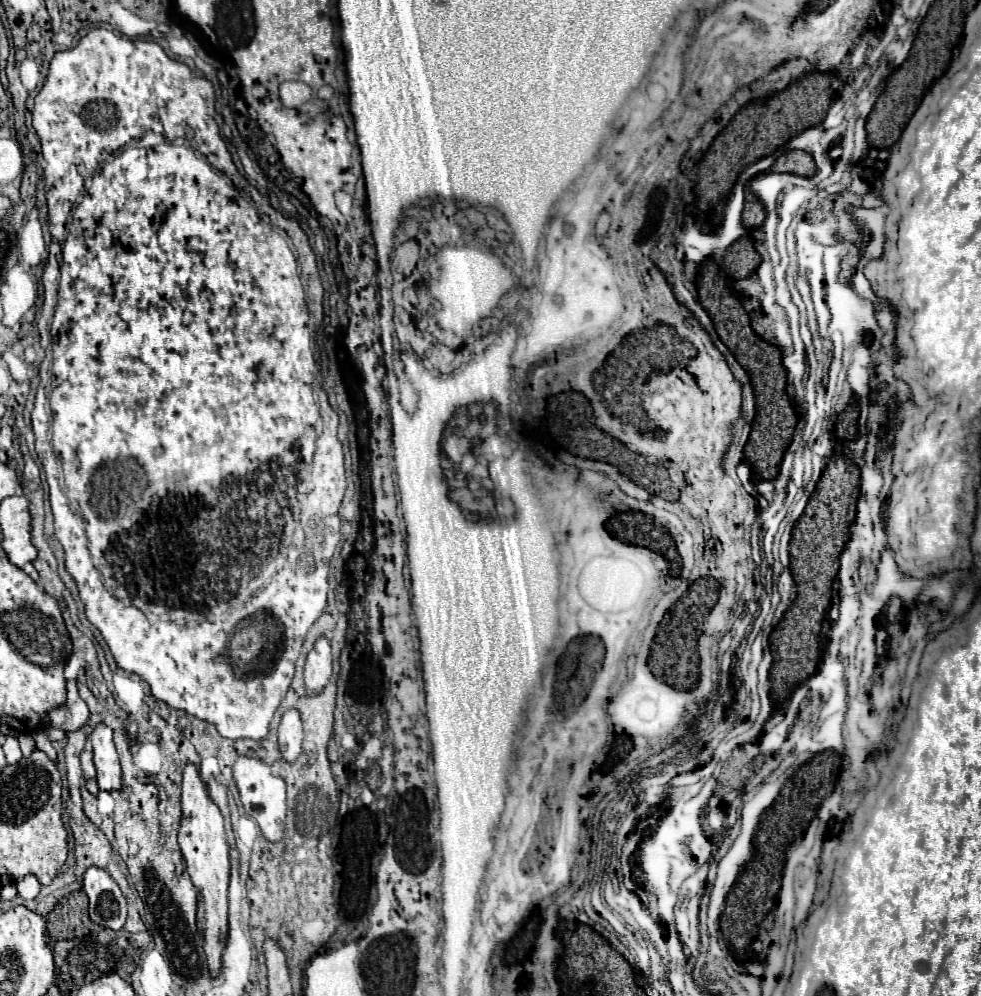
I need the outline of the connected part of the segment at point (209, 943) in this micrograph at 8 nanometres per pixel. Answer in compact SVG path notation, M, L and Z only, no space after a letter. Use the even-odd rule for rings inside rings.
M187 764L183 770L183 792L181 792L183 818L179 828L179 846L187 864L193 886L197 888L197 930L203 936L203 950L207 966L215 978L221 972L221 956L227 936L227 888L229 888L229 844L223 830L223 816L209 798L205 784L201 782L199 770Z

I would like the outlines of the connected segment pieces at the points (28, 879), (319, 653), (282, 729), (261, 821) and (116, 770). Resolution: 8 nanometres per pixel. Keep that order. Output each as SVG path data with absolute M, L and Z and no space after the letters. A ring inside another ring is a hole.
M25 876L15 882L17 886L17 892L21 898L29 900L29 898L35 898L41 891L41 884L37 882L35 876Z
M319 638L313 650L307 654L305 664L305 690L307 696L317 696L329 684L331 678L331 644L327 638Z
M287 710L279 724L279 750L285 762L295 762L301 754L303 728L297 710Z
M239 758L233 766L233 778L237 782L245 812L259 824L261 834L269 842L279 842L285 828L285 782L271 774L271 768L255 758Z
M97 724L89 734L93 746L93 760L97 768L99 790L119 790L121 788L121 766L113 744L113 732L105 724Z

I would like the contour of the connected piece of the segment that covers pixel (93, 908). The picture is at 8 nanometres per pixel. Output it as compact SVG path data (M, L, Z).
M99 866L87 868L83 890L89 898L89 918L103 928L121 930L127 918L127 902L111 874Z

